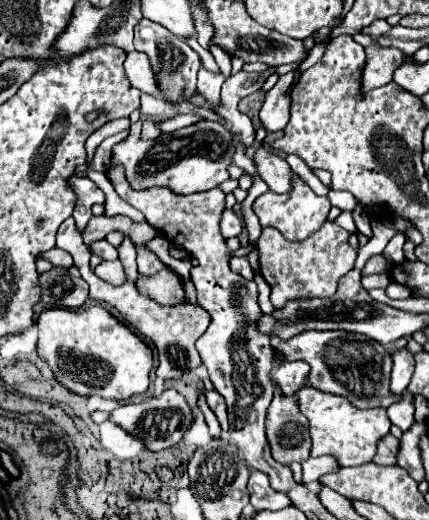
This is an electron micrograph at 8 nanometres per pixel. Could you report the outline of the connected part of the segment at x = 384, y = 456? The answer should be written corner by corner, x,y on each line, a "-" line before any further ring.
392,433
384,435
378,443
378,453
374,457
374,463
378,463
378,465
396,465
398,449
400,449
400,439
392,437

